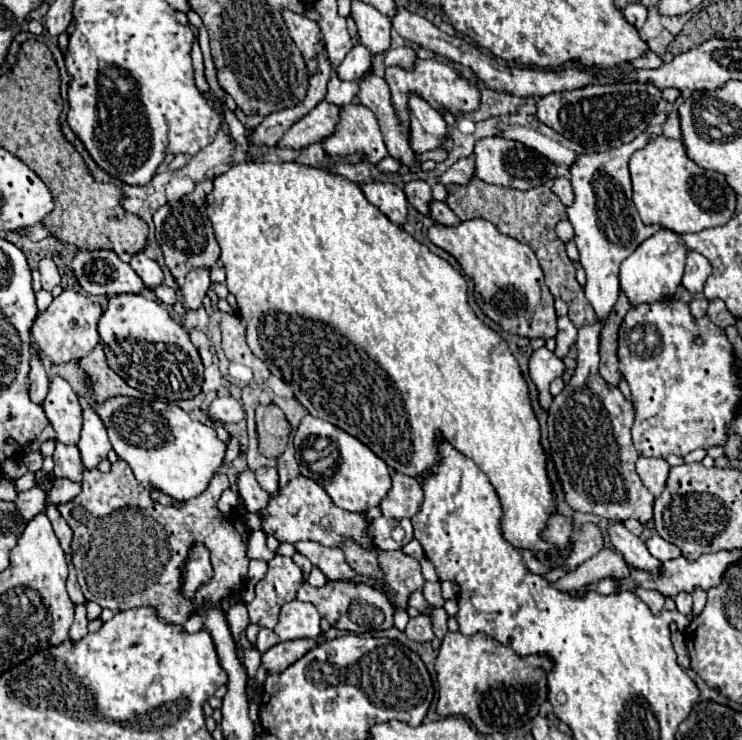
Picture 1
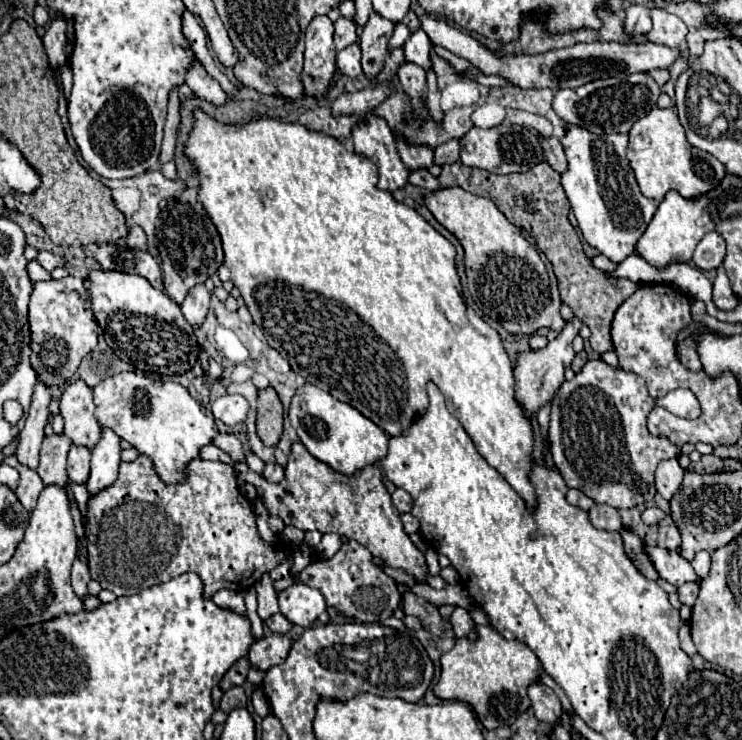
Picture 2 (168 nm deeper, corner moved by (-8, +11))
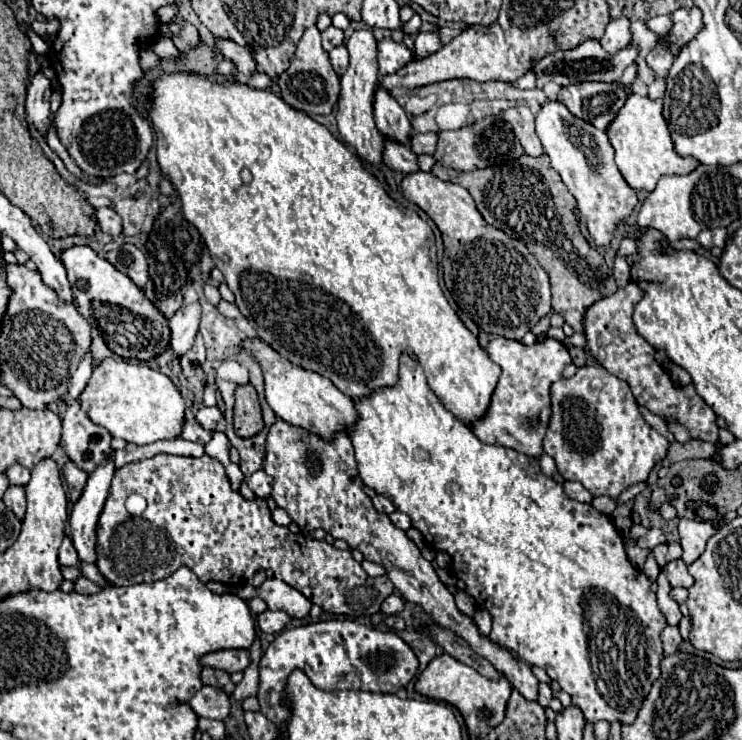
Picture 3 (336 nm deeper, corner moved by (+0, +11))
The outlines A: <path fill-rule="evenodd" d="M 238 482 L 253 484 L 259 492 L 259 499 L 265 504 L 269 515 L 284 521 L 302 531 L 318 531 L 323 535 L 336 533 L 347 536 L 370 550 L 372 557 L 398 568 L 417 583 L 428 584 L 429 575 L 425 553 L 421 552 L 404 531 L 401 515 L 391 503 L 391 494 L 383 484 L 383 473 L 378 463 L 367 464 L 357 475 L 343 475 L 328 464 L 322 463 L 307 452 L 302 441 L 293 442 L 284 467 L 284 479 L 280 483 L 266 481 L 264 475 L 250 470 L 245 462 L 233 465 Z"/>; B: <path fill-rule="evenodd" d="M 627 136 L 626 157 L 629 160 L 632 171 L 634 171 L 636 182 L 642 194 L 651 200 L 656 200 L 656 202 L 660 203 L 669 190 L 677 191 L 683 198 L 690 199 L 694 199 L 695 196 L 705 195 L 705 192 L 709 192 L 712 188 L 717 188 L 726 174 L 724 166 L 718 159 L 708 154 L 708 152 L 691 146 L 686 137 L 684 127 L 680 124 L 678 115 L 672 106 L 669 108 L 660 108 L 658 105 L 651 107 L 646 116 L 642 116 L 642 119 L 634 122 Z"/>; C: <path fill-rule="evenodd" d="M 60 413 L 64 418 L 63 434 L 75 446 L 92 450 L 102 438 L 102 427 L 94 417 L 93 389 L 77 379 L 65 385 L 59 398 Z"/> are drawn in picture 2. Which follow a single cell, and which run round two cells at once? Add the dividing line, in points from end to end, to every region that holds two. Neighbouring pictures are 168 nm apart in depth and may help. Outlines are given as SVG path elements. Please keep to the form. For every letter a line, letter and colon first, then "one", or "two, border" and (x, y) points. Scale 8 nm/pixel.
A: one
B: one
C: one

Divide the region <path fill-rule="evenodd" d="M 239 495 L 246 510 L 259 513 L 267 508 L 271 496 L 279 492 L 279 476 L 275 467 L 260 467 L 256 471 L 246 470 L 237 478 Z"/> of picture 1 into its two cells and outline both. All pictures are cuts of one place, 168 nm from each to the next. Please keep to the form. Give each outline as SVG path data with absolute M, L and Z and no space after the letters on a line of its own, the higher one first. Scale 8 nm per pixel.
M260 467L253 471L255 479L260 484L264 491L270 493L270 496L275 496L279 492L279 476L275 467Z
M252 470L240 473L237 481L239 495L242 501L244 501L243 503L248 512L258 514L267 508L267 504L271 500L270 493L260 487Z

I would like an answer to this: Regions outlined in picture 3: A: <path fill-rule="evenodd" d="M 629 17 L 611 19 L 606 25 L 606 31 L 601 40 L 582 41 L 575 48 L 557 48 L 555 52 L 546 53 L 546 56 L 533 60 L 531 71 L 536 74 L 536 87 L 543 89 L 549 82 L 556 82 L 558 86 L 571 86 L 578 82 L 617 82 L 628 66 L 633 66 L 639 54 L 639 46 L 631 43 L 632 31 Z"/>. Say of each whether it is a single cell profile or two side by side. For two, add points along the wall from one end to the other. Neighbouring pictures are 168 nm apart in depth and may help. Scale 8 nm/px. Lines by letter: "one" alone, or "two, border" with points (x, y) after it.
A: two, border (599, 41), (607, 51), (611, 52), (617, 51), (627, 43), (630, 43)

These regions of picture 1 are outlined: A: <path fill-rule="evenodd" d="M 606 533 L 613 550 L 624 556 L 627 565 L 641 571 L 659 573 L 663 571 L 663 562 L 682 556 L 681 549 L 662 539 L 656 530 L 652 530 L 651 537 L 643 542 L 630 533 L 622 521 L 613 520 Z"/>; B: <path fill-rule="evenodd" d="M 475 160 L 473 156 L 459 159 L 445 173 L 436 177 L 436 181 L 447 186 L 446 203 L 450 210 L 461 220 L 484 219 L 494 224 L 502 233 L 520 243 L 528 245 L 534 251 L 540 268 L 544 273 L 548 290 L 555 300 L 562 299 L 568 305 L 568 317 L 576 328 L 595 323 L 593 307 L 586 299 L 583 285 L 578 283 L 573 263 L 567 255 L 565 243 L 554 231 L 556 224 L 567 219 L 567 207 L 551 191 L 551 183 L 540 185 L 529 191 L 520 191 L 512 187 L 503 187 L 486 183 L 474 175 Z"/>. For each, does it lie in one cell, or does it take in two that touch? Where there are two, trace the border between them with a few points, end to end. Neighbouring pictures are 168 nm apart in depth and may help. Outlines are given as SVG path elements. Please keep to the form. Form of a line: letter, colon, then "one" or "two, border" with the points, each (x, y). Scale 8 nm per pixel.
A: two, border (645, 542), (647, 550), (662, 562)
B: two, border (475, 176), (466, 184), (453, 183), (447, 186)

